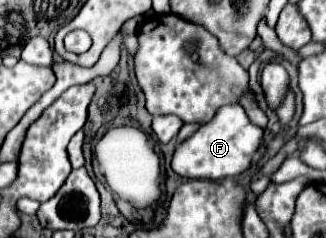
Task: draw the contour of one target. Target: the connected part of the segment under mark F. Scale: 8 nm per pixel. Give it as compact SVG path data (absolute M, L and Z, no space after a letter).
M228 104L216 110L214 118L202 124L188 140L176 144L172 170L180 176L188 178L206 178L206 180L220 180L226 176L236 176L250 166L252 154L262 144L262 128L252 124L240 104Z

